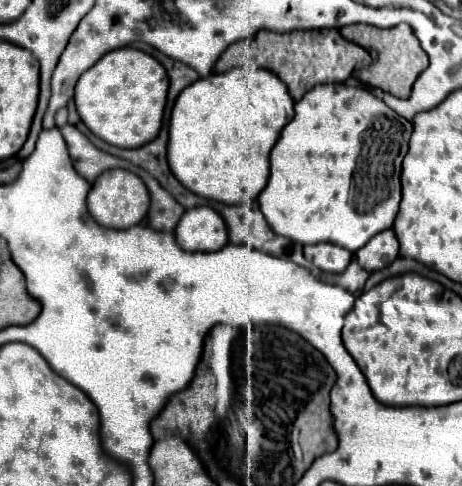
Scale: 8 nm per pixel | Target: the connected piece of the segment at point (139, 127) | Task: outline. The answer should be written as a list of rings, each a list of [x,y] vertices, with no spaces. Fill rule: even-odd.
[[[118,48],[104,54],[80,76],[74,102],[82,122],[98,138],[112,146],[138,148],[158,136],[164,118],[166,94],[168,74],[154,56],[136,48]]]

